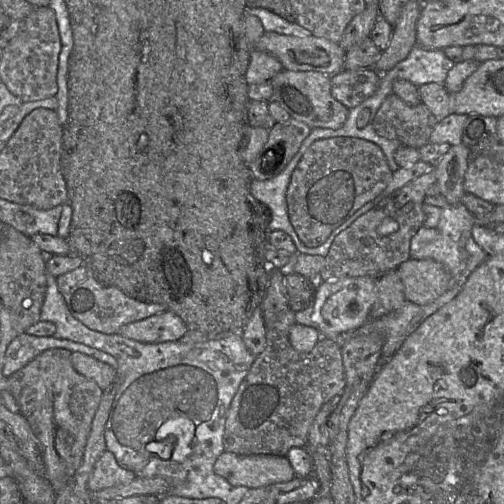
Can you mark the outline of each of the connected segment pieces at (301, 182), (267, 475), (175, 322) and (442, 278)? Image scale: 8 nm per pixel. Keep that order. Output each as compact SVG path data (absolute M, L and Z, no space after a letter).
M353 137L314 141L293 170L286 191L289 220L299 239L307 247L323 244L334 229L380 195L392 174L382 149L373 142Z
M225 451L216 459L213 470L232 486L249 489L287 482L296 476L286 456L237 455Z
M171 311L125 324L119 330L121 336L142 343L177 341L187 332L181 318Z
M409 258L399 265L397 272L404 286L407 301L426 305L443 294L450 274L443 264L433 259Z

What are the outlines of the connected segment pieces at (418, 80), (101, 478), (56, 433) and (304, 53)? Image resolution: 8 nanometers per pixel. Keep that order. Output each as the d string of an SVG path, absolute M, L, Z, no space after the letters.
M415 45L407 58L381 75L375 93L360 103L362 109L359 110L359 114L364 109L372 108L370 115L374 118L385 98L393 93L395 80L408 80L417 87L427 83L443 85L449 70L454 64L442 49L425 49Z
M106 449L96 461L87 487L90 492L95 492L112 486L128 484L135 477L132 471L121 467L113 453Z
M48 349L8 377L8 391L17 401L20 414L28 421L43 447L45 477L55 493L60 491L80 466L92 422L103 391L79 374L71 364L71 352Z
M265 32L254 46L255 50L269 53L282 64L283 70L316 71L334 75L343 70L346 52L339 45L322 37L296 37L277 32Z

